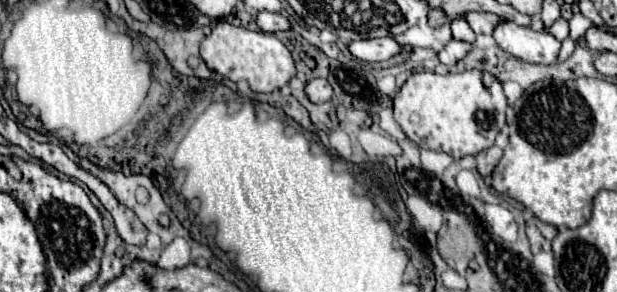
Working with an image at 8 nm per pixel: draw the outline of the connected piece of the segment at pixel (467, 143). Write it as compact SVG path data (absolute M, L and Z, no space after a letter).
M464 70L446 76L434 72L416 72L406 80L406 84L394 98L394 118L400 124L400 128L408 134L408 138L412 138L420 148L446 152L454 158L470 154L476 156L484 148L490 148L494 144L494 138L506 124L506 108L508 102L498 78L490 72L478 72L478 70Z

